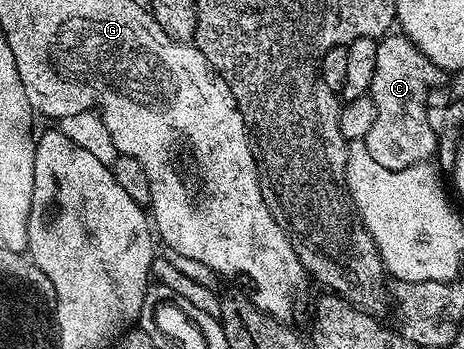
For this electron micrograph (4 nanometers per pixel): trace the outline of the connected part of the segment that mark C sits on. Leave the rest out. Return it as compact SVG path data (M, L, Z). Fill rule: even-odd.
M388 34L377 46L377 70L373 70L370 98L377 108L377 118L369 129L366 146L369 158L377 166L401 170L430 161L436 155L436 137L427 118L428 96L432 89L442 89L445 73L402 34Z

